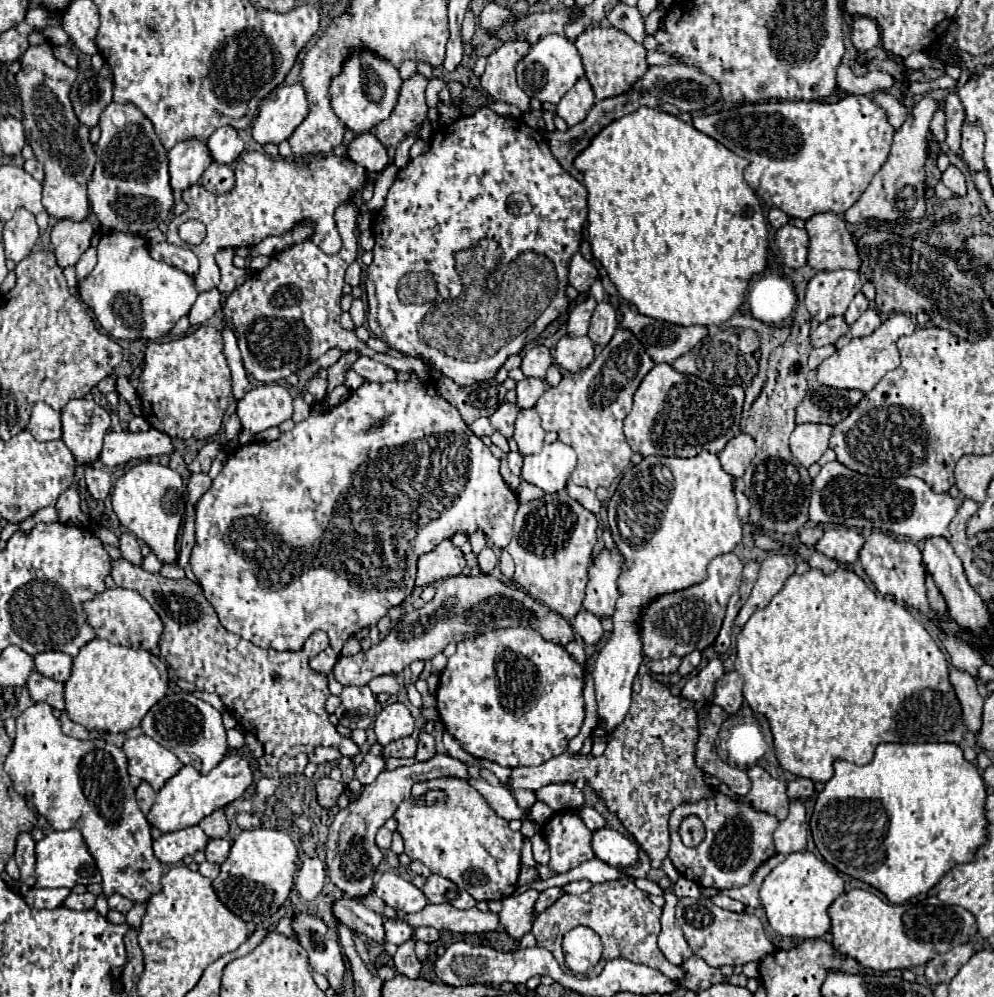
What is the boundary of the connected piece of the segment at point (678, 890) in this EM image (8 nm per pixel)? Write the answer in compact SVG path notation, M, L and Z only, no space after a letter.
M680 877L678 879L678 883L674 885L674 893L678 895L678 897L694 897L694 899L708 899L698 887L696 887L696 883L694 881L690 881L690 879L686 879L686 877Z

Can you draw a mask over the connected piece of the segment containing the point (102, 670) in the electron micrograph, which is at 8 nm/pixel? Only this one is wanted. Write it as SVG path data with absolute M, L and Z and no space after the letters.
M94 639L74 657L72 675L66 681L66 711L74 723L86 729L104 729L108 733L138 727L142 717L156 705L168 689L168 669L146 649L114 645L106 639Z

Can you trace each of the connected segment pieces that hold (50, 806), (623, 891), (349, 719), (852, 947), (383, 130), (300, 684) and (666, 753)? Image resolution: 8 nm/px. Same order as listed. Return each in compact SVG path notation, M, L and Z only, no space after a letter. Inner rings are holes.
M44 701L34 703L16 719L14 747L4 763L14 789L56 831L82 831L100 869L106 897L120 893L132 903L148 903L152 895L162 891L162 863L152 851L150 823L136 803L126 767L126 755L114 743L104 739L80 741L64 735L52 707Z
M614 879L606 883L596 883L592 885L586 895L562 895L552 907L548 907L544 913L540 913L534 919L532 933L536 937L536 943L540 947L546 947L552 951L554 959L560 963L560 967L566 967L564 963L564 951L562 951L562 937L578 927L586 925L592 931L596 931L604 943L604 951L600 957L600 963L588 973L588 975L598 975L608 959L624 957L634 963L648 965L662 975L670 977L672 981L682 981L684 979L684 969L668 963L664 953L658 949L658 933L660 933L660 907L656 907L644 891L636 889L630 879Z
M344 687L340 701L342 709L336 709L340 725L350 729L368 729L368 725L376 717L376 697L370 687Z
M852 889L844 895L840 895L828 909L832 927L832 947L844 957L856 959L862 967L874 969L874 971L892 971L892 969L910 969L916 965L924 965L930 959L934 959L940 953L946 953L952 949L952 941L956 939L956 945L966 943L974 939L978 927L976 919L970 911L954 905L940 903L938 897L918 897L918 901L908 901L904 905L890 905L882 901L878 895L862 889Z
M414 75L412 79L402 83L400 97L394 113L384 123L378 123L370 133L380 139L384 147L396 147L402 139L406 139L412 131L416 131L426 119L426 91L428 79L422 75Z
M126 559L112 565L112 579L122 589L138 591L164 621L164 635L160 637L160 653L176 675L200 691L216 693L230 715L242 725L246 733L258 737L264 745L264 757L258 759L258 769L266 777L298 775L308 763L308 751L318 745L334 747L344 757L356 757L360 747L338 733L330 723L324 703L330 695L326 677L312 671L308 659L328 647L328 635L316 631L300 653L278 653L274 649L260 649L246 639L226 631L214 607L204 597L198 583L180 579L170 583L162 575L152 575L142 567L134 567ZM170 591L170 601L168 599Z
M638 675L634 679L632 705L624 721L612 731L604 755L562 753L538 767L512 769L512 787L538 791L550 783L576 783L584 779L588 787L604 801L606 809L614 813L620 823L634 835L638 845L650 857L652 869L660 869L668 857L668 815L680 803L696 803L716 795L704 779L704 771L696 767L696 743L698 743L698 717L694 703L684 697L674 697L666 685L650 675Z

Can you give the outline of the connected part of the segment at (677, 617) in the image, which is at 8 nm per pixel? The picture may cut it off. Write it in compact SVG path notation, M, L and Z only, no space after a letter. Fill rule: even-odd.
M724 553L710 561L706 581L692 585L684 591L676 591L672 595L664 595L656 599L652 607L644 609L644 619L640 619L640 627L642 627L640 635L644 635L644 655L650 659L666 659L670 655L684 657L694 649L704 651L706 647L712 647L712 645L718 653L724 653L730 647L732 623L756 583L758 569L760 569L758 561L748 561L742 571L742 561L734 553ZM740 577L742 577L742 585L740 585Z

